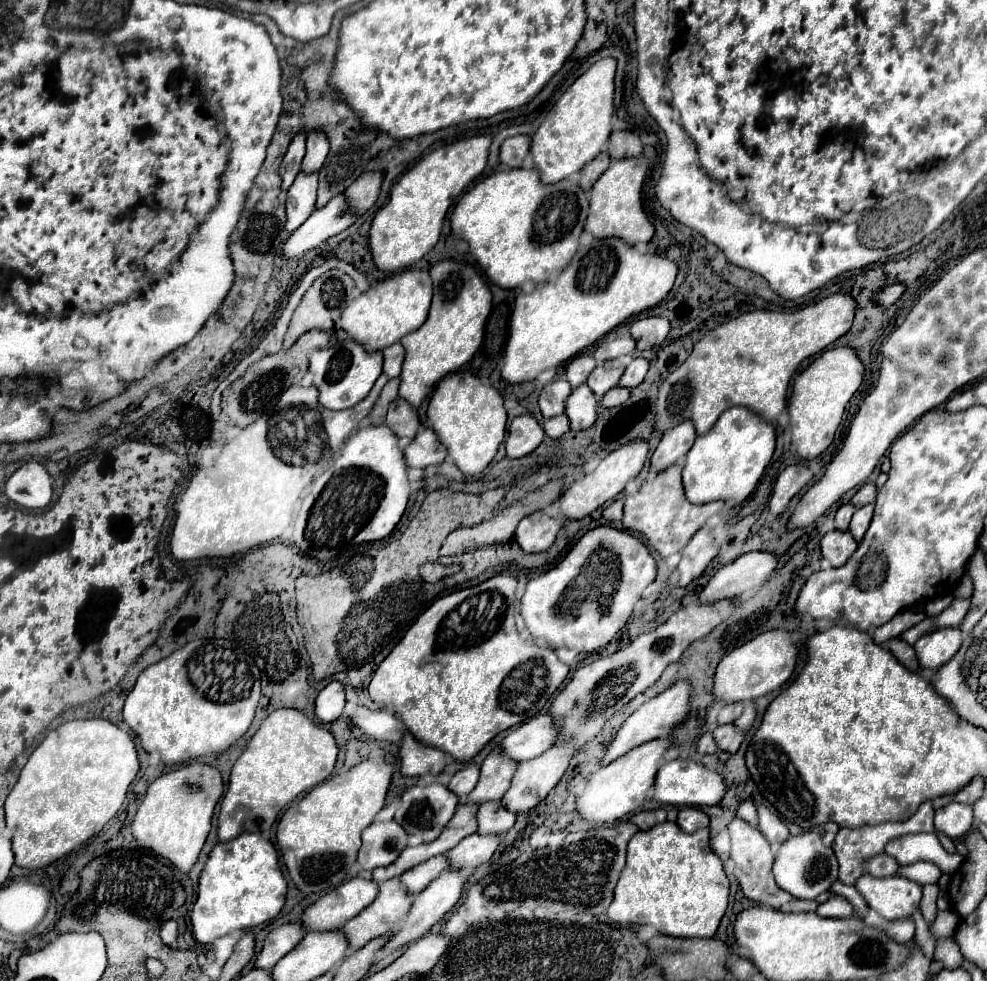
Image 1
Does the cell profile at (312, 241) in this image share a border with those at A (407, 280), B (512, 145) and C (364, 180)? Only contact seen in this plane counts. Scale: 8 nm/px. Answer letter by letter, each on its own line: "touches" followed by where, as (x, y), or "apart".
A: apart
B: apart
C: touches (346, 207)

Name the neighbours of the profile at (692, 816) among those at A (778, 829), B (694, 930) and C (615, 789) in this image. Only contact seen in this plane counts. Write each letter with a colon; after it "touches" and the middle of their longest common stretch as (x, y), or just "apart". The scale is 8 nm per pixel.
A: apart
B: touches (689, 832)
C: apart

